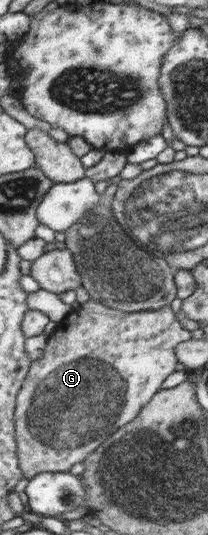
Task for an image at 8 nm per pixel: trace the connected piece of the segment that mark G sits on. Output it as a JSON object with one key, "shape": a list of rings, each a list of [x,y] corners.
{"shape":[[[93,299],[87,300],[71,311],[67,318],[57,326],[51,333],[45,355],[32,362],[32,367],[28,373],[28,379],[25,380],[24,387],[21,388],[20,396],[16,406],[16,438],[18,439],[17,454],[20,459],[20,469],[24,471],[24,478],[34,479],[41,473],[68,472],[76,463],[85,461],[85,457],[93,456],[93,452],[99,451],[109,437],[113,439],[117,431],[121,431],[125,425],[131,424],[140,415],[145,405],[148,405],[159,393],[163,381],[177,371],[178,357],[176,355],[177,345],[181,342],[191,340],[191,330],[185,329],[179,321],[177,315],[173,313],[170,305],[161,307],[157,310],[145,310],[135,313],[127,313],[119,309],[111,309],[103,303]]]}

